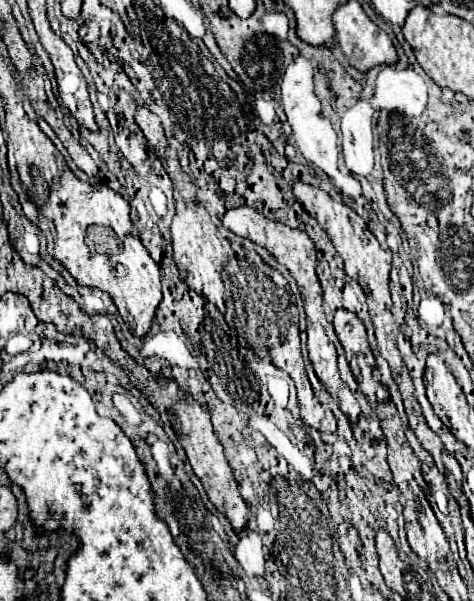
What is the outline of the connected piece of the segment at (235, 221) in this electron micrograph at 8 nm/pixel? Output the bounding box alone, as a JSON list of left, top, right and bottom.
[224,205,324,325]

